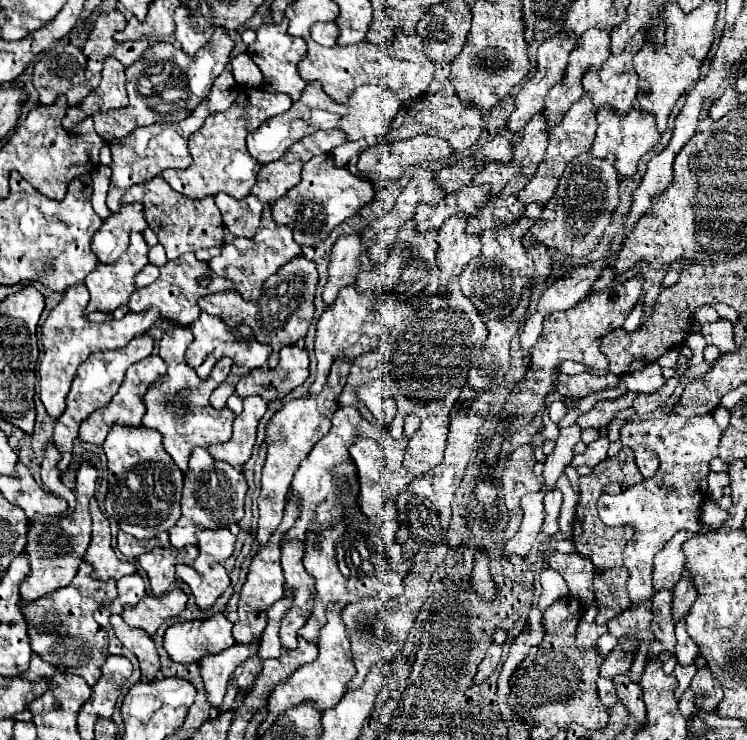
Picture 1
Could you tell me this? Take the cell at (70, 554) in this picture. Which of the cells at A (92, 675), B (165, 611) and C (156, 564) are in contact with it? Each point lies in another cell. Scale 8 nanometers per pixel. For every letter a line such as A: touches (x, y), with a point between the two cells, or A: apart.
A: touches (55, 590)
B: apart
C: apart

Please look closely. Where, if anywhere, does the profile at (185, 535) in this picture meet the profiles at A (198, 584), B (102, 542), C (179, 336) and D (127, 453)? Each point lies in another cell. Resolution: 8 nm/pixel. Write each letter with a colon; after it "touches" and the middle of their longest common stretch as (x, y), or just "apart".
A: apart
B: apart
C: touches (190, 457)
D: touches (179, 503)

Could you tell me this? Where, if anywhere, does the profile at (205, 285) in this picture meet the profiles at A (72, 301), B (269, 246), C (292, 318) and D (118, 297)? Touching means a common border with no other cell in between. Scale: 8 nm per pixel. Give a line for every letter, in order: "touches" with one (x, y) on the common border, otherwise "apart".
A: touches (147, 308)
B: touches (222, 276)
C: touches (216, 292)
D: touches (130, 297)

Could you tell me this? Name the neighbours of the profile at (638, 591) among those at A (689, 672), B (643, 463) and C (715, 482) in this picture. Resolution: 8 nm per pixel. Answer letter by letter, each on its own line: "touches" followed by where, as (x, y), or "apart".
A: apart
B: touches (657, 470)
C: touches (707, 485)

